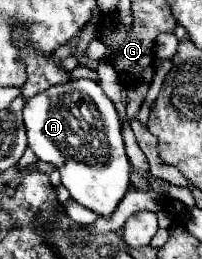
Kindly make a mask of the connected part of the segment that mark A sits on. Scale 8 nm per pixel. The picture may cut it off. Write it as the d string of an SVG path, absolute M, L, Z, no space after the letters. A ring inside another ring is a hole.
M71 79L63 85L53 85L47 91L37 93L35 97L25 101L23 117L25 117L29 147L35 151L39 161L53 163L59 169L61 183L71 193L71 197L77 203L95 211L97 215L103 215L103 217L111 215L129 189L131 163L125 155L117 109L113 101L103 93L99 83L93 79Z

